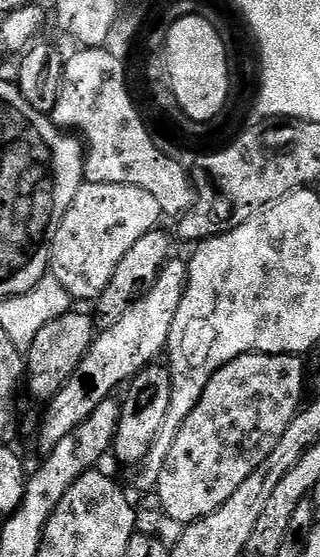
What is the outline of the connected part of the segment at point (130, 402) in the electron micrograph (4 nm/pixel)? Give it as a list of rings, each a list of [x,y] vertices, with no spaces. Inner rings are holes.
[[[162,363],[146,366],[129,382],[125,393],[126,401],[121,404],[122,415],[114,436],[112,457],[122,465],[137,466],[149,455],[154,440],[164,427],[164,419],[168,419],[168,407],[172,403],[172,379],[169,368]]]

